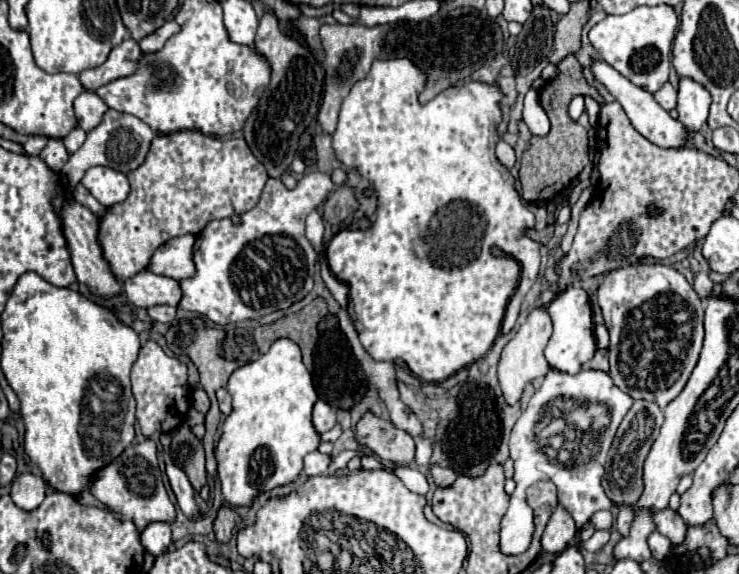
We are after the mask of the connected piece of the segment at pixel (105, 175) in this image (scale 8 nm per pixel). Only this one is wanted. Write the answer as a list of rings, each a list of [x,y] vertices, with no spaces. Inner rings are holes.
[[[102,166],[88,168],[82,178],[82,184],[106,208],[124,202],[130,192],[128,178],[122,172],[116,172],[112,168],[102,168]]]

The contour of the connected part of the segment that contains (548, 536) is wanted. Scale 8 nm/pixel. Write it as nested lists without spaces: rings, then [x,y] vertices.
[[[558,506],[542,534],[542,540],[540,540],[542,550],[548,554],[560,554],[576,540],[576,534],[578,530],[572,516],[562,506]]]

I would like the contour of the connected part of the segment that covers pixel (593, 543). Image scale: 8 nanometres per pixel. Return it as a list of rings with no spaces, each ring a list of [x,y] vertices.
[[[596,530],[588,540],[582,540],[578,546],[580,546],[580,550],[598,552],[608,540],[610,540],[610,532],[606,532],[606,530]]]

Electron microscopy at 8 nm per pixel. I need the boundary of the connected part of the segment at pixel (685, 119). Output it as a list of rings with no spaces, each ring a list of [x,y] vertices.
[[[680,78],[676,110],[678,110],[678,120],[690,132],[698,132],[702,124],[706,124],[708,106],[710,106],[710,94],[706,92],[706,88],[690,78]]]

